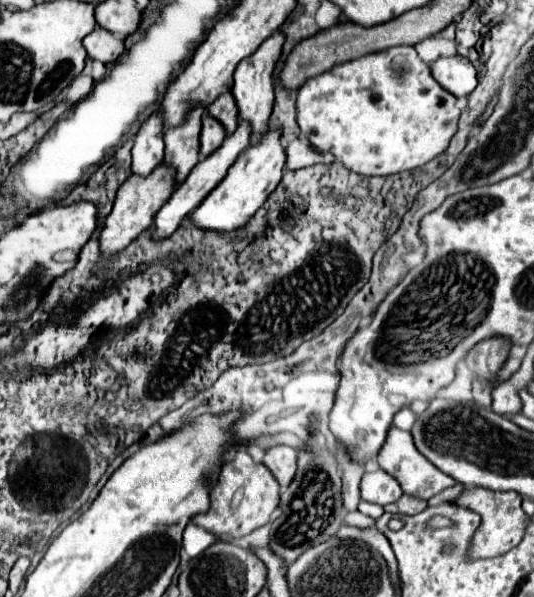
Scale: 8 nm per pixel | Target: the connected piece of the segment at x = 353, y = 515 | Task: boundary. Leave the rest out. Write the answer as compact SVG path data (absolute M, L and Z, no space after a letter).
M349 512L345 516L345 524L351 524L351 526L357 526L357 528L369 528L373 526L373 518L361 514L361 512Z

